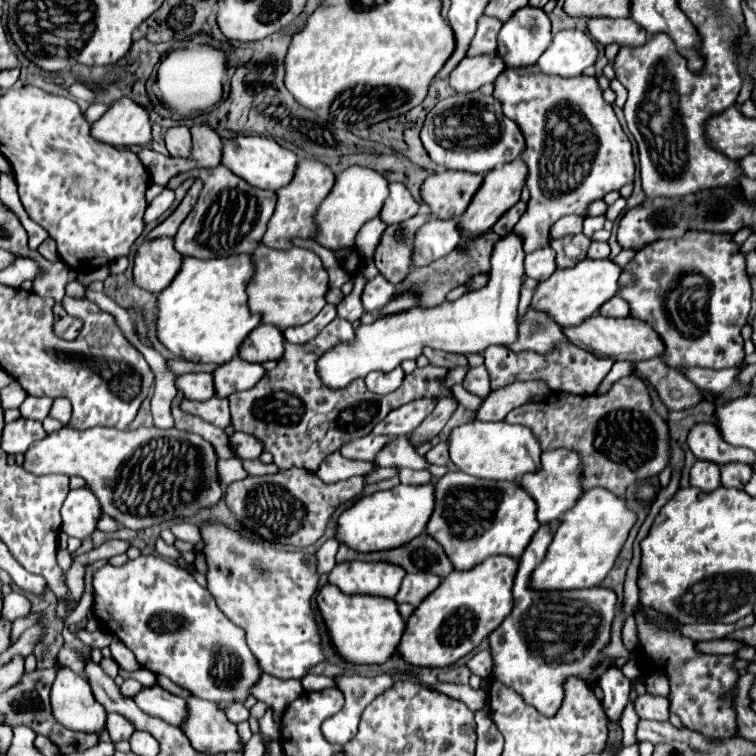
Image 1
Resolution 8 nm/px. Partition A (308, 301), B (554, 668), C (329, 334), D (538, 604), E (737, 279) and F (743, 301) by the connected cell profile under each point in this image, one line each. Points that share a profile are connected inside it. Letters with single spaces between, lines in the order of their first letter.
A
B D
C
E F

